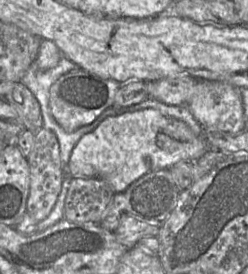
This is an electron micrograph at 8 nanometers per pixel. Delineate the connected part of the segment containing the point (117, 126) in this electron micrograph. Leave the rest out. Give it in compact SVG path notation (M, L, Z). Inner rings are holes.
M149 108L107 117L93 131L82 136L71 152L67 171L73 178L102 179L114 193L120 193L147 173L169 169L180 161L198 160L209 149L206 140L196 136L187 124Z

